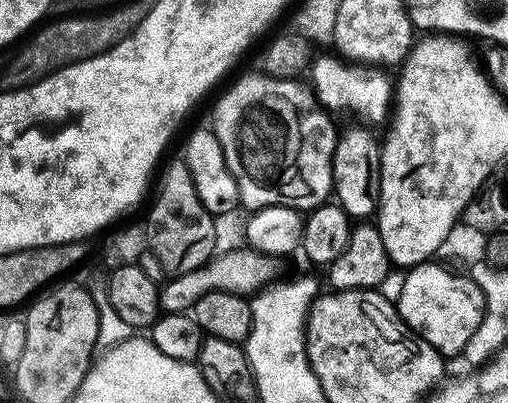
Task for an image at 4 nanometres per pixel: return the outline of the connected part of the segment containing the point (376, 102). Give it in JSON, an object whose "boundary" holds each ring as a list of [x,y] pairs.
{"boundary":[[[321,55],[313,63],[312,94],[315,99],[317,94],[316,102],[322,108],[330,107],[333,111],[354,111],[359,118],[366,119],[369,123],[381,123],[385,118],[389,119],[391,104],[395,99],[395,87],[392,82],[389,84],[388,77],[381,72],[384,70],[377,65],[362,65],[333,55]]]}

